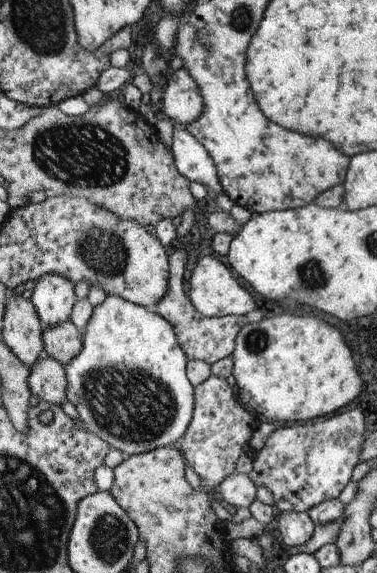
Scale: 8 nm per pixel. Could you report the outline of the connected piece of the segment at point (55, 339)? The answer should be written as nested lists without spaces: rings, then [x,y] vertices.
[[[71,319],[60,325],[44,326],[44,354],[65,366],[83,348],[83,332]]]

